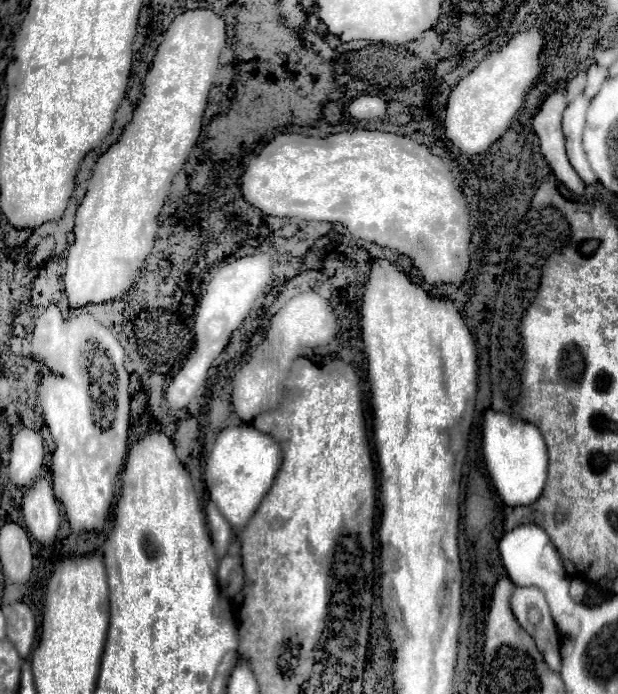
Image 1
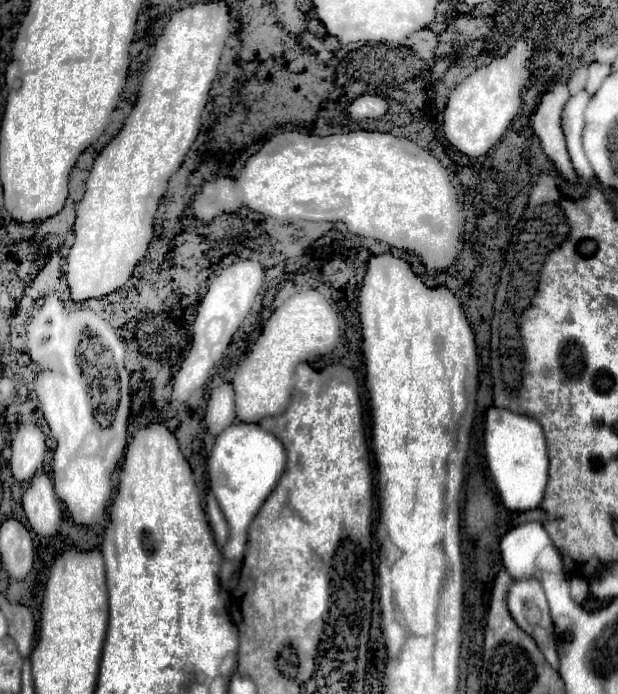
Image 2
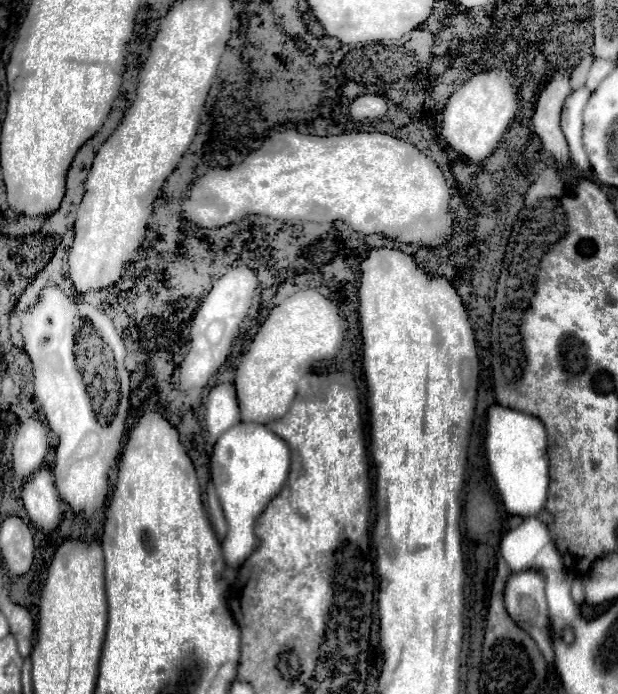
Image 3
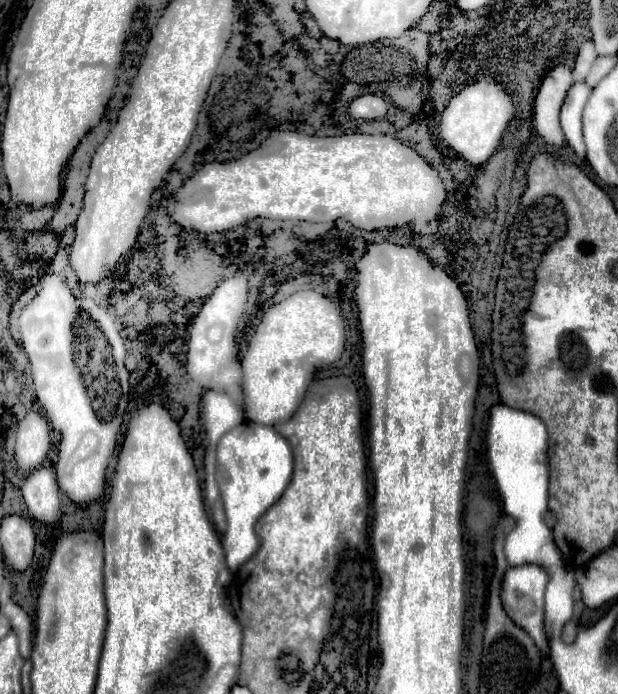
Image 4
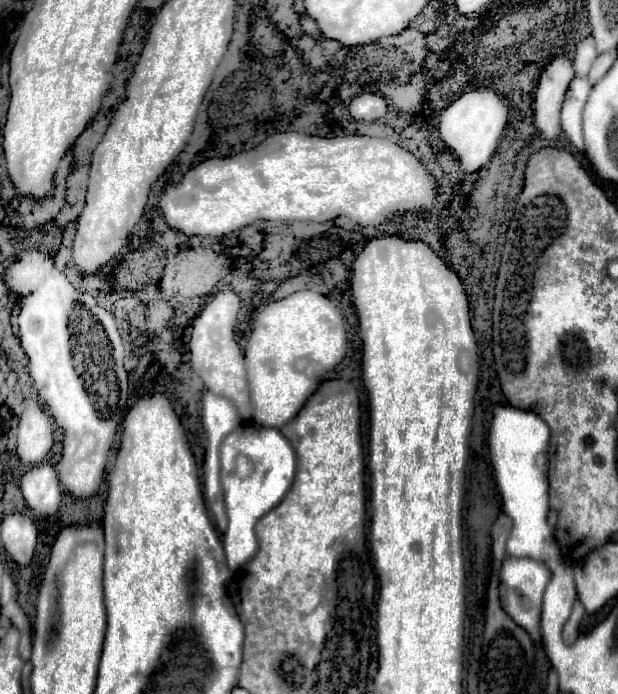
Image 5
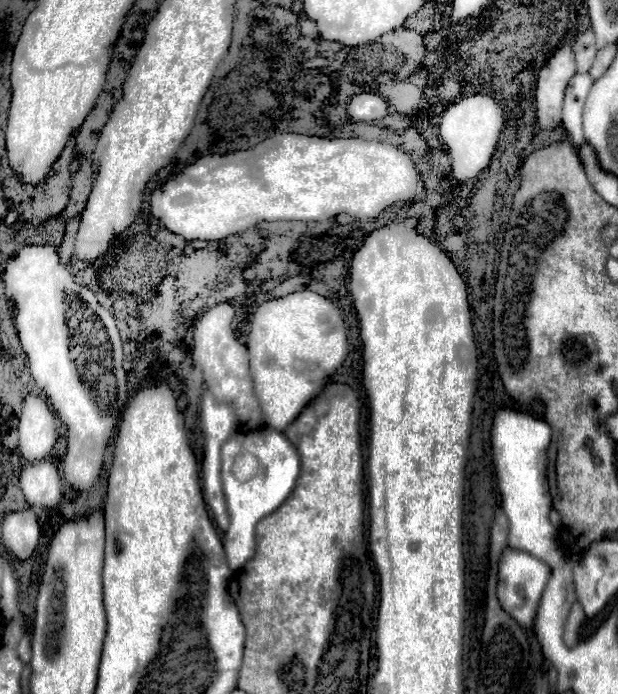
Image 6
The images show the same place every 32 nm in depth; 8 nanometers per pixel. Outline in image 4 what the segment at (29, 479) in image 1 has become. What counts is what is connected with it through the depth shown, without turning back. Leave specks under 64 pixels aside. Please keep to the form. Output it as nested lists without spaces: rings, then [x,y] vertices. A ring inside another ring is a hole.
[[[28,410],[26,416],[20,420],[18,434],[16,434],[16,462],[18,470],[26,474],[30,468],[38,468],[38,464],[44,462],[52,438],[50,438],[52,426],[48,418],[44,418],[38,410]]]

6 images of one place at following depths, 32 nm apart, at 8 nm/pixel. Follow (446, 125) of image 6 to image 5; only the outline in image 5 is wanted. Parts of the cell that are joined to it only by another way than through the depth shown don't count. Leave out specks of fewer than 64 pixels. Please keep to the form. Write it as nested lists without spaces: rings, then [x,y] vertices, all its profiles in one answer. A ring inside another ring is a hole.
[[[474,88],[464,92],[442,112],[440,120],[440,138],[452,150],[452,156],[458,160],[460,174],[476,174],[484,164],[490,162],[500,136],[506,128],[508,104],[492,88]]]

